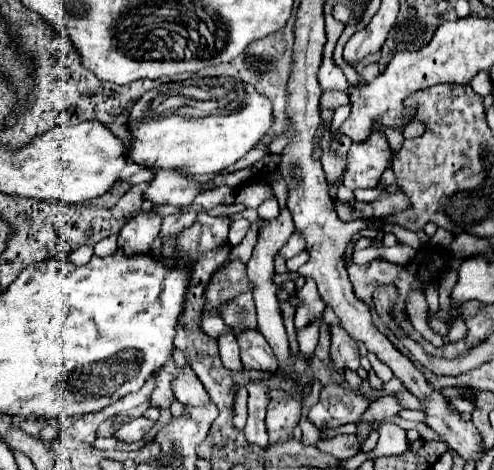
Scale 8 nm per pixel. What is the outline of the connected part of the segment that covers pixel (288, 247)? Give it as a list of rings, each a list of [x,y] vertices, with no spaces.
[[[296,232],[291,236],[289,241],[280,249],[279,254],[285,259],[289,259],[299,254],[304,249],[305,249],[305,241]]]

